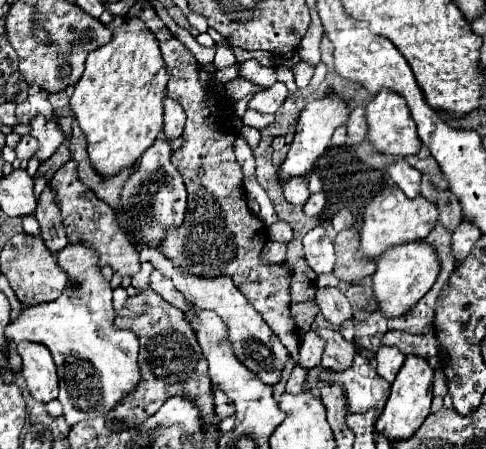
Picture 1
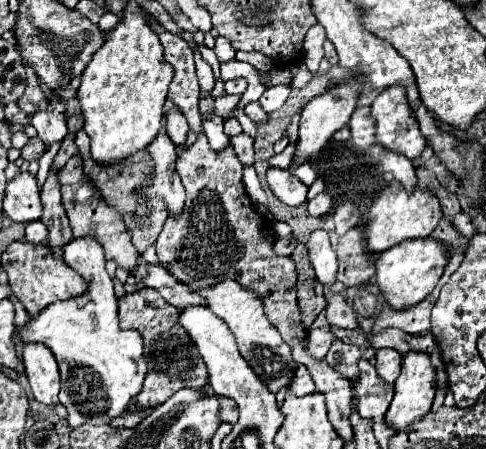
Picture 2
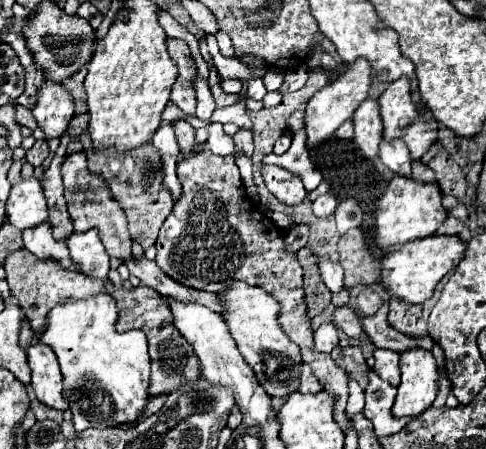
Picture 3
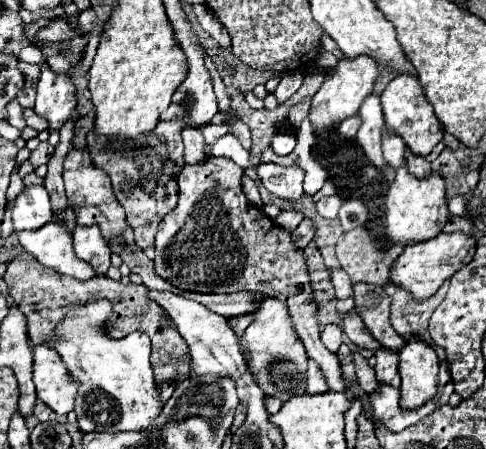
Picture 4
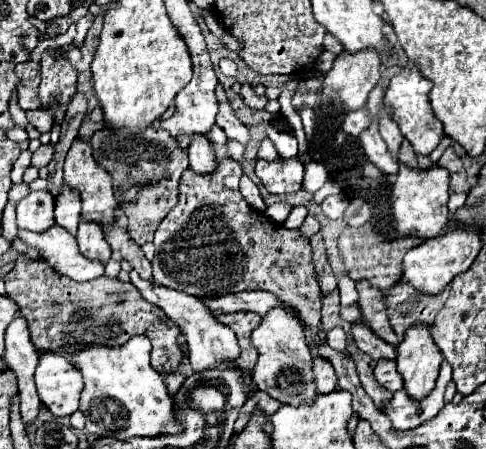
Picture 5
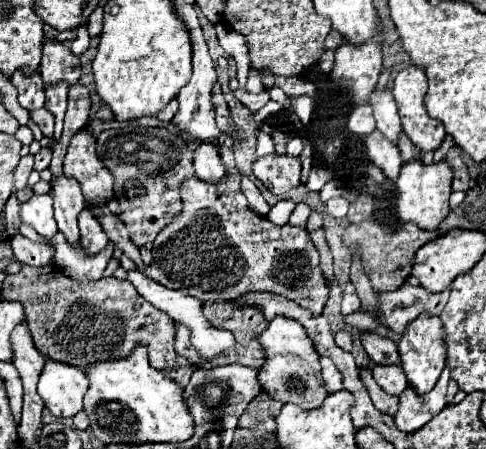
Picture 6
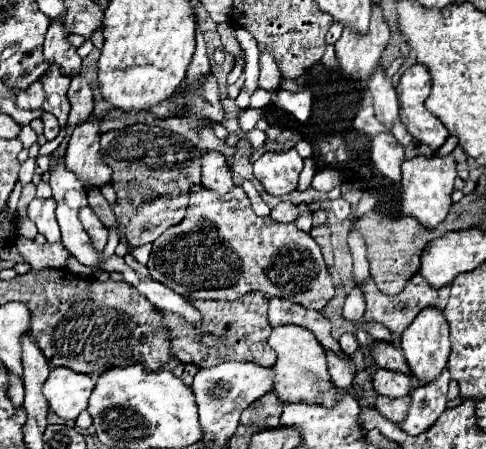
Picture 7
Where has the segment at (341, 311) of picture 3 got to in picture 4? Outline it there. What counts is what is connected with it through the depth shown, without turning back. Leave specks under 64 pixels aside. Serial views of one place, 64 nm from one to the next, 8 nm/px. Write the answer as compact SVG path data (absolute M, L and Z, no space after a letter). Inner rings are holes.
M348 312L342 318L342 330L344 334L348 334L348 338L358 344L360 348L368 348L368 350L376 350L380 344L376 344L376 340L370 336L370 332L364 328L364 322L360 320L360 316L356 312Z

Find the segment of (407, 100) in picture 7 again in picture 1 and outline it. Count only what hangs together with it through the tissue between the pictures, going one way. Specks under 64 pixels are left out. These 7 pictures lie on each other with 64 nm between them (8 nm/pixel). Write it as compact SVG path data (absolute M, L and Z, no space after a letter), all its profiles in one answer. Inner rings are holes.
M378 92L372 102L366 106L366 122L368 122L368 142L386 156L398 158L398 156L410 156L420 150L420 140L416 136L416 126L414 120L408 112L408 106L396 92Z

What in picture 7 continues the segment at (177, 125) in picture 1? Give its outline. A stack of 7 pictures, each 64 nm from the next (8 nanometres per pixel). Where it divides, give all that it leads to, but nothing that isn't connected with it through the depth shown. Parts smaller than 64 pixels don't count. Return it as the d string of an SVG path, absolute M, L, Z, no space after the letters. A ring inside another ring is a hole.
M216 150L202 152L200 166L202 166L202 184L206 188L212 188L220 194L226 194L228 188L234 186L226 158L220 152L216 152Z

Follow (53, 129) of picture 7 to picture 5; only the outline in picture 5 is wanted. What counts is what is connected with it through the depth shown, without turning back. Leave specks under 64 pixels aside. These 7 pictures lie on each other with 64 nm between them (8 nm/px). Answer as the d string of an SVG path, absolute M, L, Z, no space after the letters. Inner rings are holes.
M26 110L28 122L38 130L38 132L50 132L52 128L52 116L48 116L48 112L40 112L40 110Z

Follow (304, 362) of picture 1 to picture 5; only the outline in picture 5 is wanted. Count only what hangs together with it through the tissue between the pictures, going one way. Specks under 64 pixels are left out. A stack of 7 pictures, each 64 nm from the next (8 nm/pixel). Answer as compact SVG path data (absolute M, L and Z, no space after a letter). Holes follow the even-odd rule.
M340 326L332 328L326 332L326 342L332 350L344 350L346 348L346 332Z

